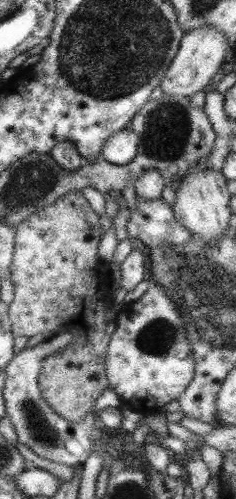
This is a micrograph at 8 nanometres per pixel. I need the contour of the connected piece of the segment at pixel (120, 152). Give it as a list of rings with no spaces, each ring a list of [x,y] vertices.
[[[121,129],[103,142],[99,157],[113,165],[128,164],[135,157],[139,143],[132,130]]]

